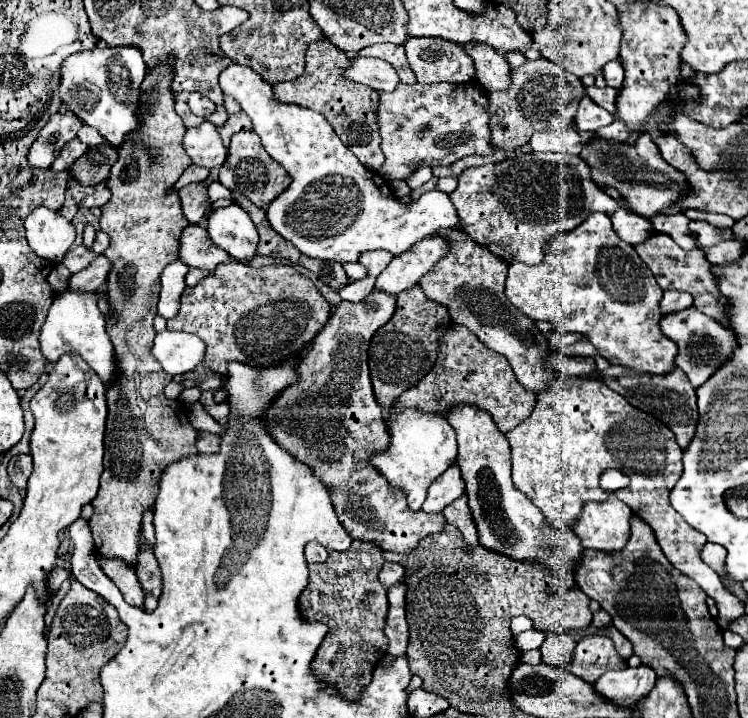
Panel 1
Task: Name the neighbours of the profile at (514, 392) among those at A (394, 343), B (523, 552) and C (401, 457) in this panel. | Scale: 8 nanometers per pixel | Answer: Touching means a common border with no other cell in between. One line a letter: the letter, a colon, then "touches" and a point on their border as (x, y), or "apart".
A: touches (425, 374)
B: touches (479, 409)
C: touches (421, 411)

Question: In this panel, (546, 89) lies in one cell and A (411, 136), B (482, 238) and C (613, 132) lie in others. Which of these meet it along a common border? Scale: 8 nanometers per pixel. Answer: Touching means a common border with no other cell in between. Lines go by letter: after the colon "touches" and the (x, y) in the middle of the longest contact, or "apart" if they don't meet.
A: touches (476, 153)
B: touches (482, 165)
C: apart

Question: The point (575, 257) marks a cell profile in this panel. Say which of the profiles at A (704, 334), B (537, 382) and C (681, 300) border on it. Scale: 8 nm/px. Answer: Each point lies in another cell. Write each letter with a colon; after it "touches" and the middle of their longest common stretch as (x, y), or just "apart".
A: touches (669, 339)
B: touches (510, 301)
C: touches (660, 301)

